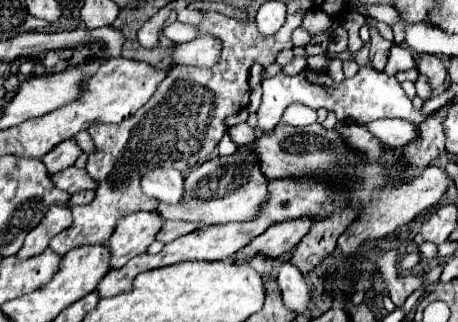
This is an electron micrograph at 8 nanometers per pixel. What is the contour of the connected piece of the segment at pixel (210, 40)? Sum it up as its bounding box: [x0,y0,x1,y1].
[173,36,221,68]

